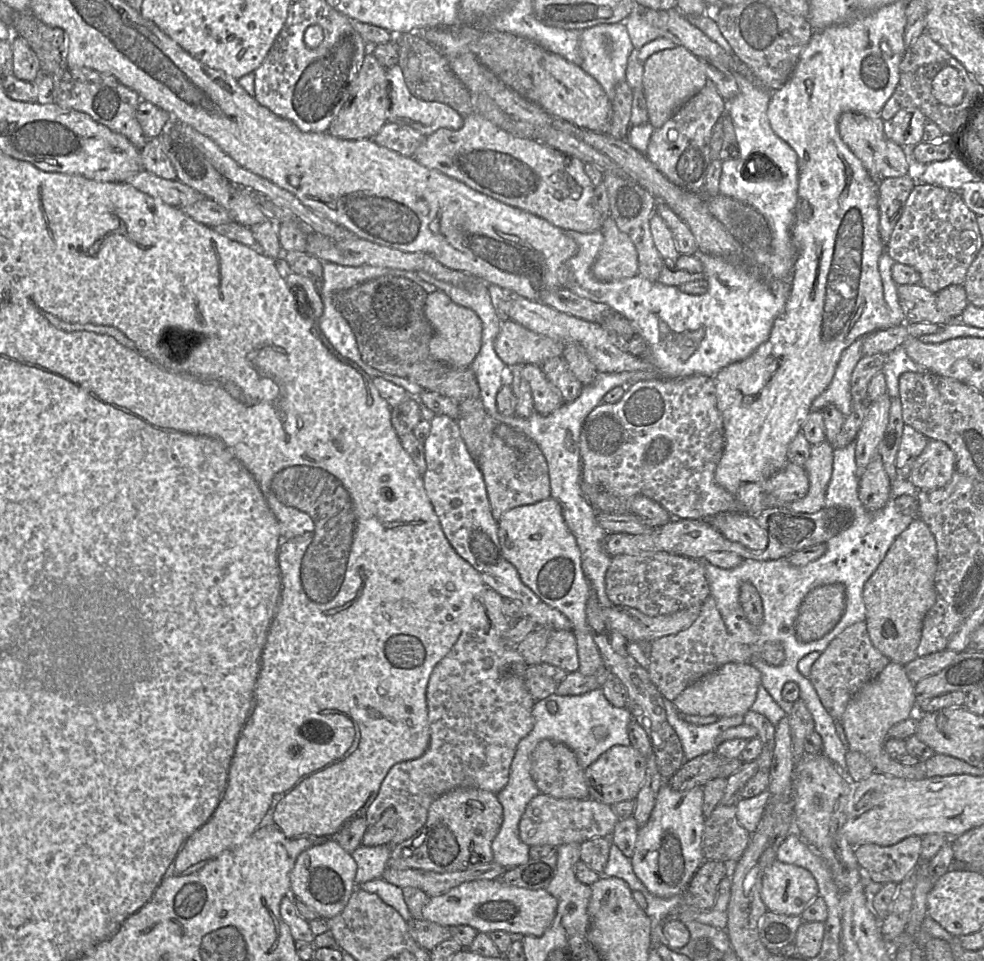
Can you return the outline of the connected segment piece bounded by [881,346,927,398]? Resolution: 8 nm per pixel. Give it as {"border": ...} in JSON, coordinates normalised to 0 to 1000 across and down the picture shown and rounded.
{"border":[[[917,360],[901,368],[895,386],[900,395],[901,410],[904,414],[914,413],[914,393],[920,387],[940,388],[942,384],[929,377]]]}

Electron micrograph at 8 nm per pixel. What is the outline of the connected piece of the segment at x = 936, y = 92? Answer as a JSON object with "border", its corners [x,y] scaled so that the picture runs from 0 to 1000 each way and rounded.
{"border":[[[966,70],[957,71],[947,83],[947,98],[953,106],[961,110],[977,107],[981,98],[981,87],[975,75]]]}

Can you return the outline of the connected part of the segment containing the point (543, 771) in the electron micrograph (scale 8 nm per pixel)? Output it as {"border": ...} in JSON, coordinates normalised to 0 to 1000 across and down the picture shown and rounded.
{"border":[[[553,769],[541,784],[540,806],[549,825],[563,830],[599,830],[593,800],[574,774]]]}

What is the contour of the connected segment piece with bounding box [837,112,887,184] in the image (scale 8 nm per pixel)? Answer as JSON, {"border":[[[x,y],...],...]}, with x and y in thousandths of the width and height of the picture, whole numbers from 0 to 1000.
{"border":[[[859,117],[854,121],[851,132],[857,148],[893,191],[895,186],[889,178],[888,164],[889,159],[899,154],[901,128],[892,121]]]}

